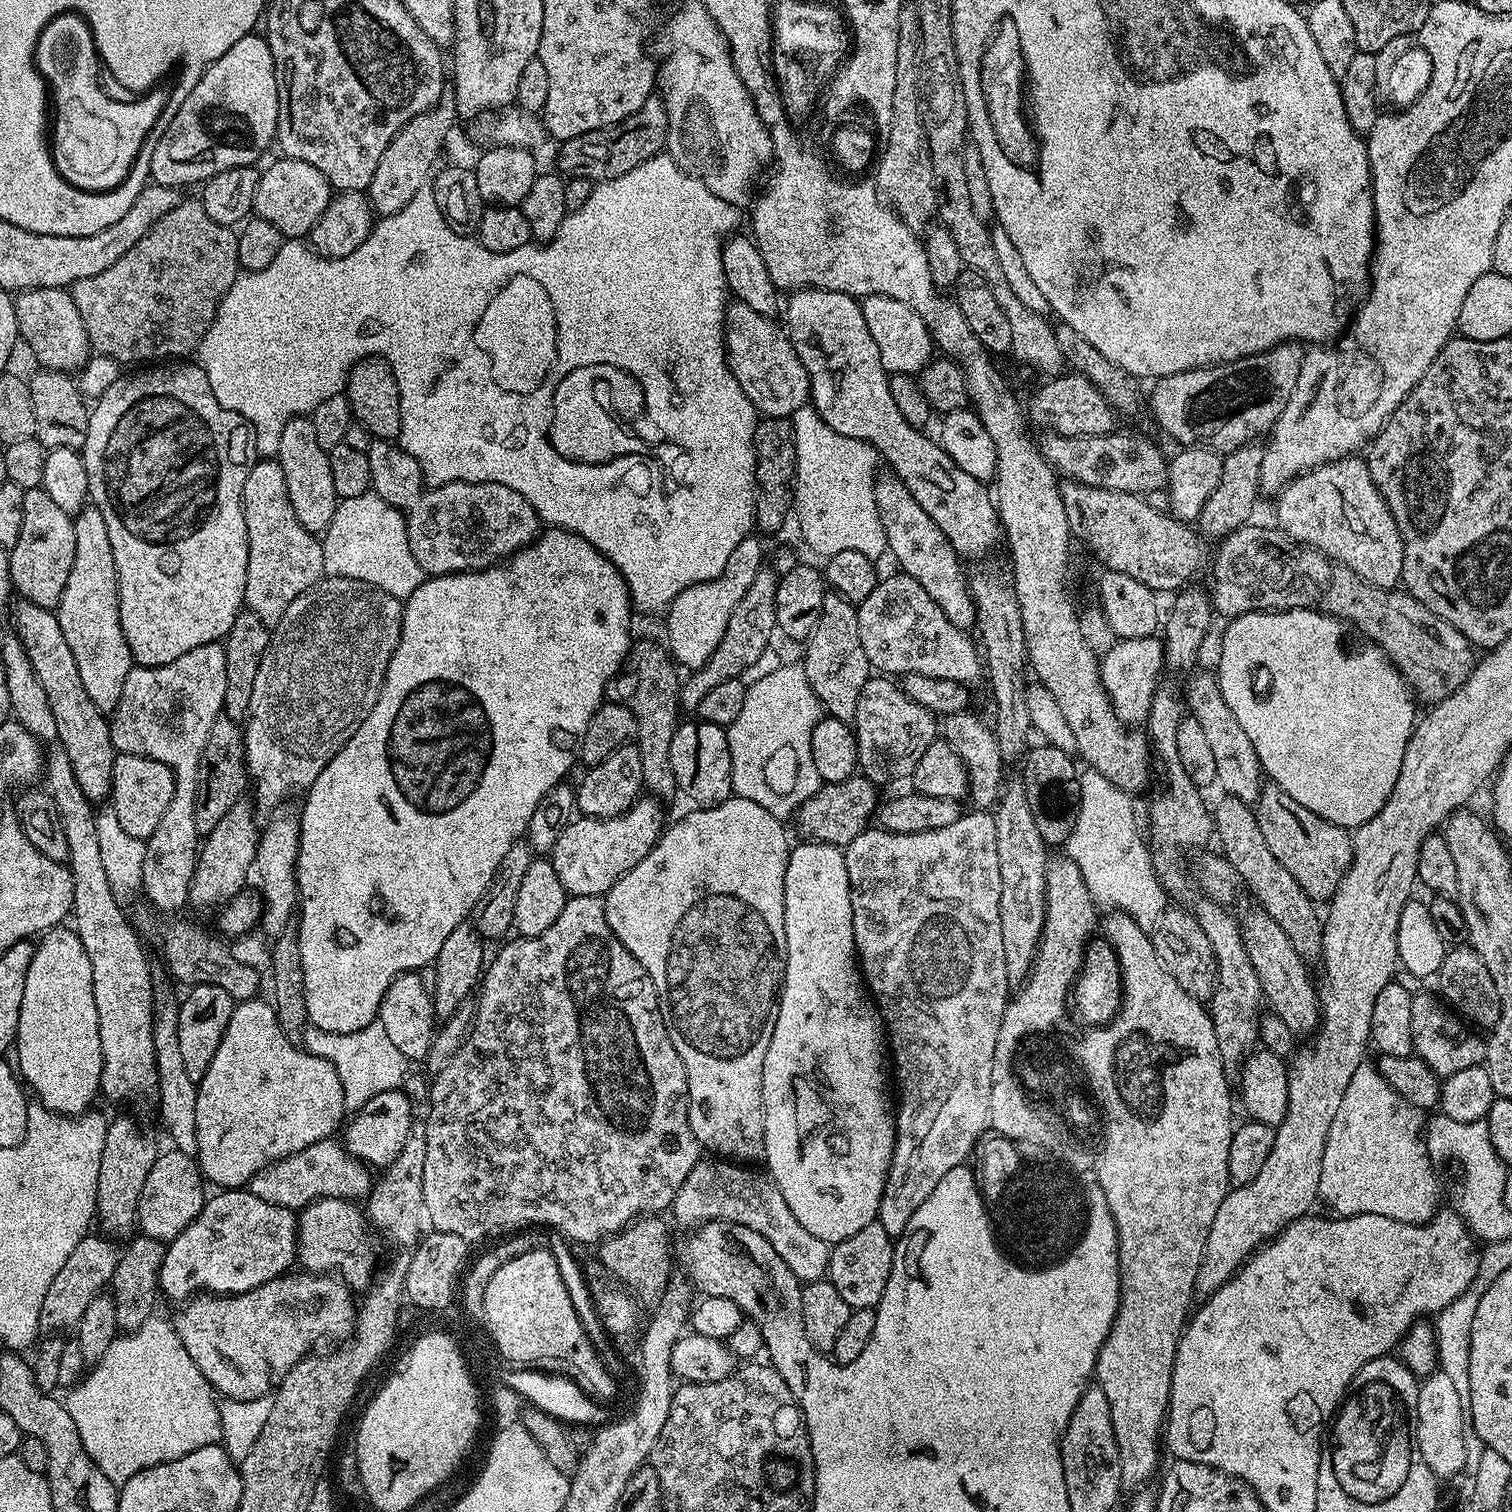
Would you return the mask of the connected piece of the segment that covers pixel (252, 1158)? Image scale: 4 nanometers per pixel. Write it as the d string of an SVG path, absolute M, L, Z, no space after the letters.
M262 999L241 1000L233 1007L230 1014L230 1026L226 1026L226 1034L222 1034L222 1042L218 1044L218 1051L214 1054L213 1061L210 1062L210 1070L206 1070L206 1074L196 1086L194 1122L198 1126L198 1146L196 1147L195 1159L199 1163L205 1181L209 1185L217 1184L215 1187L220 1190L243 1189L252 1181L254 1174L258 1174L258 1170L262 1170L290 1154L298 1154L298 1150L306 1150L306 1146L310 1146L314 1142L335 1137L336 1131L338 1133L341 1131L346 1120L344 1091L336 1067L326 1058L318 1058L314 1054L305 1052L299 1043L293 1042L288 1033L282 1030L282 1026L276 1017L275 1008L267 999Z

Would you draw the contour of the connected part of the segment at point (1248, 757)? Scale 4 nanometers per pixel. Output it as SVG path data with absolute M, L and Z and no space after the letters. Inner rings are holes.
M1211 671L1199 672L1187 681L1186 708L1191 719L1195 720L1198 726L1202 726L1210 750L1214 753L1216 784L1224 787L1223 791L1227 795L1241 800L1243 804L1255 805L1262 787L1262 769L1258 754L1254 750L1254 742L1250 742L1250 737L1246 735L1246 730L1242 730L1238 718L1234 718L1230 706L1226 706L1226 698L1222 698L1222 690L1215 675Z

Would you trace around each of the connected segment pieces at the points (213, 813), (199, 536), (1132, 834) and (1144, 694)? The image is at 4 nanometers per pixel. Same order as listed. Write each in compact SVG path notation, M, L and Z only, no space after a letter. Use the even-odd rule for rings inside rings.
M220 715L206 738L202 758L198 766L198 786L196 787L196 805L194 806L194 826L207 834L222 822L223 816L230 811L245 795L249 787L248 763L244 761L244 733L241 725L229 716Z
M168 362L163 366L148 366L141 376L121 375L119 380L91 405L86 442L82 449L88 479L88 494L91 503L98 510L102 510L102 518L110 534L110 550L114 550L122 634L126 634L126 642L130 646L133 661L141 668L157 668L166 662L174 662L174 658L182 658L182 654L194 650L194 646L206 646L223 641L230 626L234 626L234 618L245 607L248 539L244 517L244 487L249 465L257 459L256 437L246 418L226 410L220 405L218 398L214 398L214 390L210 390L210 378L206 378L199 363L184 363L188 362Z
M1091 770L1085 773L1080 776L1080 809L1066 845L1067 859L1072 860L1074 866L1078 866L1078 870L1082 870L1086 890L1090 890L1097 905L1104 907L1105 904L1105 909L1124 912L1127 916L1132 916L1140 928L1151 930L1169 908L1170 897L1160 885L1160 879L1156 877L1149 845L1145 837L1144 840L1140 837L1140 828L1136 825L1136 812L1132 809L1133 797L1114 786L1110 778L1102 778L1102 774Z
M1159 635L1143 636L1133 640L1115 641L1108 653L1099 657L1100 681L1110 698L1120 723L1125 726L1140 726L1148 719L1148 707L1152 701L1152 688L1164 671L1164 645Z

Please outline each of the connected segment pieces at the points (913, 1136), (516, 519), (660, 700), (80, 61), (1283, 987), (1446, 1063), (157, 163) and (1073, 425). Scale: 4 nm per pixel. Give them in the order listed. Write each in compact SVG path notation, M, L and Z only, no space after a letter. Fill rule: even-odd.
M968 810L960 815L958 822L952 823L951 826L942 826L942 830L926 830L918 834L898 834L897 832L885 832L879 826L869 826L860 832L851 842L843 849L844 861L846 862L846 874L850 882L850 890L852 891L852 929L854 930L854 942L856 943L856 955L858 957L859 967L862 969L862 975L865 985L874 997L874 1003L878 1009L879 1015L882 1017L883 1027L886 1029L886 1040L890 1045L890 1060L896 1063L896 1076L894 1072L894 1080L900 1083L900 1100L898 1096L898 1107L894 1112L896 1121L896 1141L894 1142L894 1154L890 1162L890 1170L886 1178L886 1186L884 1187L884 1197L880 1203L880 1215L878 1223L884 1227L886 1234L890 1234L893 1238L898 1238L906 1230L906 1222L910 1222L910 1218L914 1218L914 1210L918 1210L918 1206L922 1206L922 1202L926 1202L926 1198L930 1198L930 1193L933 1192L934 1186L938 1186L938 1182L942 1182L942 1177L950 1174L950 1170L957 1168L959 1164L965 1163L973 1155L974 1149L980 1143L981 1137L989 1131L990 1121L990 1082L994 1074L994 1046L998 1046L998 1030L1002 1026L1002 1014L1006 1010L1010 999L1010 985L1006 976L1006 961L1002 948L1002 931L1001 931L1001 915L999 914L999 899L1001 897L1001 875L998 868L998 835L995 829L995 815L988 810Z
M450 482L428 491L432 492L383 493L386 503L404 513L410 554L428 576L480 572L532 543L541 531L542 521L534 506L510 486L498 482Z
M637 639L628 649L624 665L608 684L607 699L626 705L636 716L636 749L642 754L642 778L645 789L653 797L677 795L674 770L670 766L670 742L682 716L680 685L682 676L663 643Z
M74 12L55 16L38 38L34 59L36 69L50 93L50 104L54 109L50 120L50 147L58 174L62 174L66 182L84 192L108 192L118 186L132 168L133 158L140 153L132 148L132 144L142 147L145 138L152 135L152 129L140 128L140 132L136 132L136 140L128 140L132 122L135 120L136 124L140 124L140 120L132 116L132 110L137 107L137 99L115 100L104 89L104 84L100 81L102 65L96 55L96 43L83 16ZM107 160L120 160L120 164L84 172L88 164L104 164Z
M1256 906L1253 909L1241 915L1240 933L1246 952L1250 954L1250 966L1254 966L1254 974L1258 974L1263 999L1267 1007L1269 1004L1270 1012L1282 1018L1293 1033L1315 1033L1320 1022L1320 997L1317 985L1312 985L1308 977L1309 965L1294 951L1278 922L1263 908Z
M1418 991L1413 995L1410 1006L1410 1026L1412 1027L1412 1047L1415 1055L1425 1060L1436 1071L1437 1076L1443 1078L1450 1074L1458 1074L1458 1070L1466 1070L1475 1064L1484 1064L1485 1041L1479 1040L1475 1036L1477 1033L1455 1011L1450 1010L1447 1003L1439 995L1433 994L1431 996L1428 992L1419 993Z
M250 34L246 38L238 38L238 42L234 42L234 46L230 46L230 50L226 50L226 54L222 54L222 58L218 58L218 62L214 62L206 70L206 74L202 74L202 78L198 78L198 86L194 86L194 90L190 90L186 102L182 102L182 106L178 106L178 114L174 114L174 118L170 122L170 126L163 132L161 136L156 137L156 145L154 146L154 154L150 158L150 180L153 184L161 184L167 188L183 189L183 184L196 184L217 176L222 170L230 170L231 168L247 168L255 165L256 159L267 150L273 147L276 138L276 127L278 126L278 78L276 77L276 67L274 66L274 54L270 54L270 46L267 39L263 35Z
M1061 374L1045 379L1044 385L1026 404L1026 412L1040 430L1051 430L1063 436L1106 436L1113 431L1118 417L1102 394L1085 376Z

